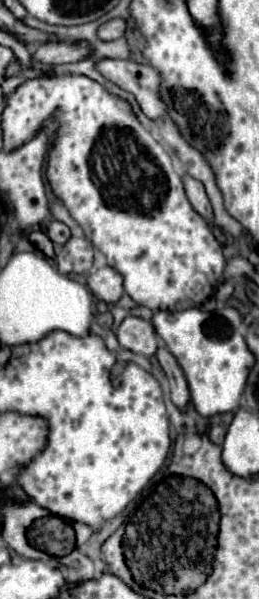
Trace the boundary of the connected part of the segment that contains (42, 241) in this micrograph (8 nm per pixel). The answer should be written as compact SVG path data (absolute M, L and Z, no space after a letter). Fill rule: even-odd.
M31 231L29 233L29 241L41 249L47 257L55 257L55 251L53 251L53 241L45 235L45 231Z

